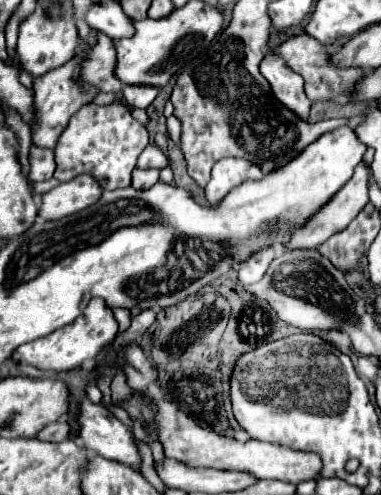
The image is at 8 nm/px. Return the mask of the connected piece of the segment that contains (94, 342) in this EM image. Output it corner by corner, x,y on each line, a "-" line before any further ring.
90,300
90,304
84,308
82,316
74,320
74,324
68,324
50,336
44,336
40,340
34,340
30,344
22,344
16,352
22,356
22,360
30,362
36,368
50,370
50,372
68,372
72,368
82,366
84,360
94,360
98,354
102,354
108,344
116,338
118,334
118,322
112,314
112,310
106,306
104,300

